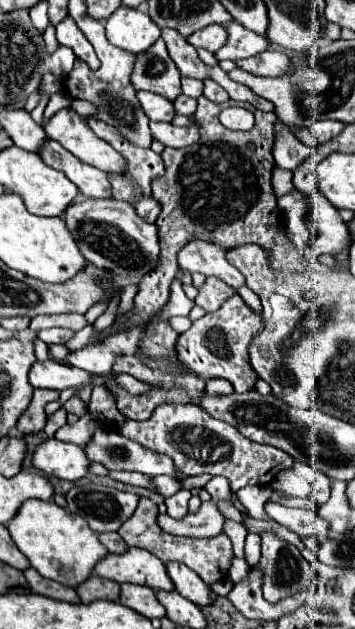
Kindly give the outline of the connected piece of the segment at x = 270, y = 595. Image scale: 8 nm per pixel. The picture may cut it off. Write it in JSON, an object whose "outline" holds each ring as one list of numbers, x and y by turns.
{"outline":[[272,533,262,535,262,557,260,557,258,565,254,565,252,569,262,573,262,595,270,603,278,603,278,601,286,599,288,595,306,591,314,581,314,567,302,557,302,553,294,545,278,539]]}

